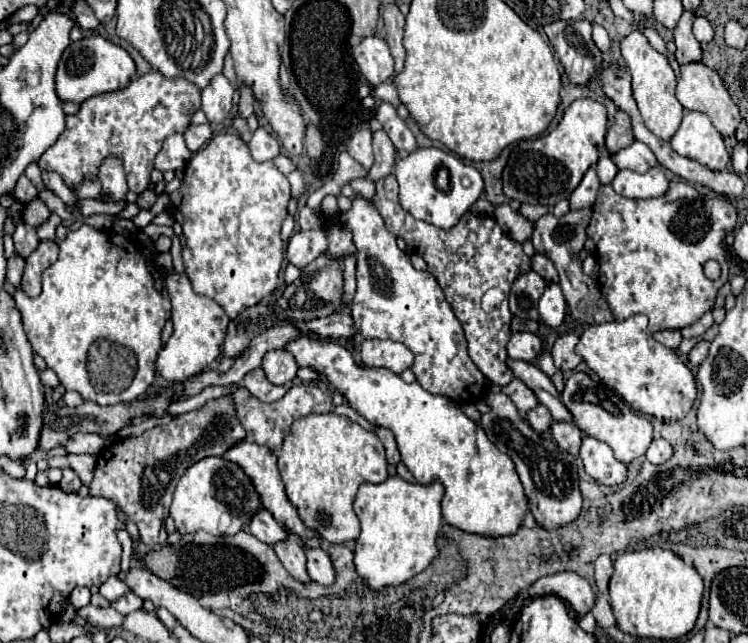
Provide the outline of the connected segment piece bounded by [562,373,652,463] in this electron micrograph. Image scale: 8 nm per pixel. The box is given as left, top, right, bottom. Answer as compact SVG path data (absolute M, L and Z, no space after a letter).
M572 373L572 377L566 381L564 393L562 393L564 407L572 413L574 425L586 433L596 437L598 441L604 441L612 447L614 457L622 463L630 463L638 457L642 457L652 441L652 423L650 419L634 413L628 405L612 397L608 387L604 383L594 381L586 373Z

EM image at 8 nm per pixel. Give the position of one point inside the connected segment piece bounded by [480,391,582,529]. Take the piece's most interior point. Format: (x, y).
(550, 478)

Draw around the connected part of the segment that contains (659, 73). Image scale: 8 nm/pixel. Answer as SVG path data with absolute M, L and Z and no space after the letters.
M632 31L624 41L622 41L622 57L630 69L632 76L632 95L634 101L638 103L640 115L644 119L644 125L658 135L664 141L670 141L672 135L678 131L682 115L684 115L684 107L678 103L678 99L674 97L674 87L676 87L676 77L674 71L668 65L668 59L654 51L648 43L648 39L640 33L640 31Z

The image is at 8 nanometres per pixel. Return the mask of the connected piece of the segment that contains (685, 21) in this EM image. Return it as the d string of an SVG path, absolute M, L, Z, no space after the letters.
M684 11L678 25L676 25L676 29L674 29L674 43L678 47L674 57L680 65L700 61L700 57L702 57L700 43L696 41L696 37L692 33L692 21L694 21L694 13Z

